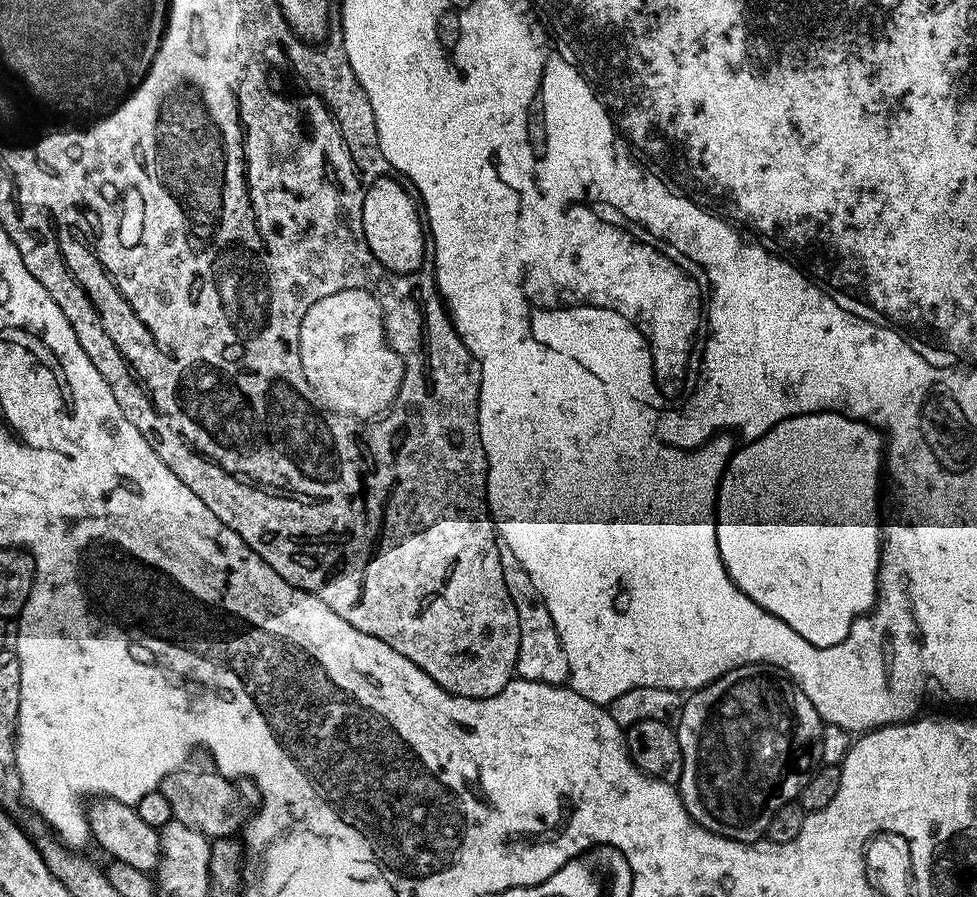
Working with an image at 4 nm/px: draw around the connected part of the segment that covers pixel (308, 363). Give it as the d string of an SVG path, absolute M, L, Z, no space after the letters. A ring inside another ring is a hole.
M364 290L336 291L314 302L299 327L299 354L303 373L320 402L364 421L385 414L401 389L403 357L388 345L383 310Z

